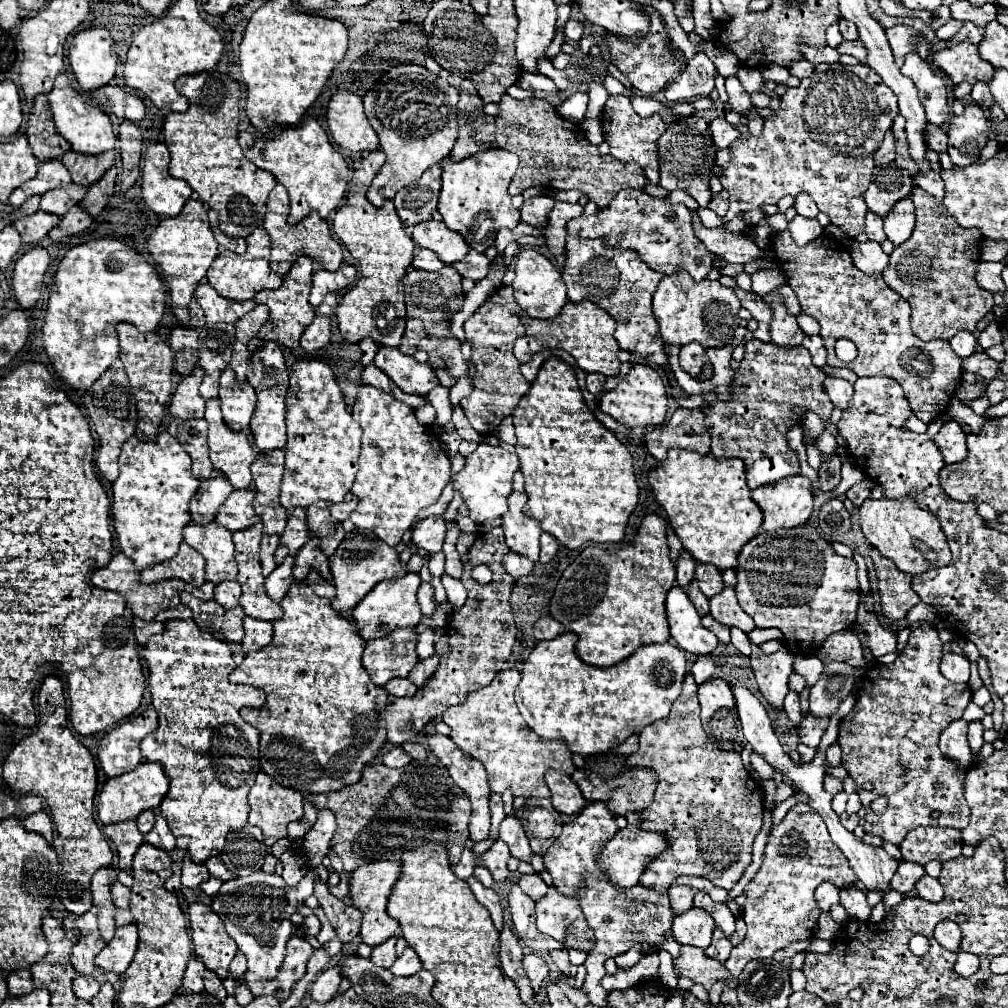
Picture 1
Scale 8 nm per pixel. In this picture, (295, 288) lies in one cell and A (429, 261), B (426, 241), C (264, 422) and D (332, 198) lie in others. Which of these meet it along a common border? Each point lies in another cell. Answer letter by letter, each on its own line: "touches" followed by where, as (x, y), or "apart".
A: apart
B: apart
C: touches (274, 342)
D: apart

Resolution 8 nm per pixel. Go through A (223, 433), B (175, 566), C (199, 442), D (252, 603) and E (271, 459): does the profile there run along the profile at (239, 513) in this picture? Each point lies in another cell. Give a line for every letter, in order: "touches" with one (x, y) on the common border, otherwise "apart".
A: touches (242, 488)
B: apart
C: apart
D: touches (246, 527)
E: touches (253, 502)

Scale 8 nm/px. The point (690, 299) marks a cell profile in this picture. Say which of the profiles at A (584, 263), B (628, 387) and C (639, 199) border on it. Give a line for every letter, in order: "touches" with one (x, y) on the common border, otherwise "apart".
A: touches (654, 313)
B: apart
C: touches (688, 274)

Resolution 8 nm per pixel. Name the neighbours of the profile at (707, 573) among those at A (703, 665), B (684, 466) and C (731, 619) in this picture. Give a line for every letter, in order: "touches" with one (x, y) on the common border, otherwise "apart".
A: apart
B: touches (710, 563)
C: touches (718, 593)

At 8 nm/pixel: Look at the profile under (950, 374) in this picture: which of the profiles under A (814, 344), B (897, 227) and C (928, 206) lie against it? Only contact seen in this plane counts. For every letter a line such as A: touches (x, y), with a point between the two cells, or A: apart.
A: touches (824, 346)
B: apart
C: touches (910, 312)

